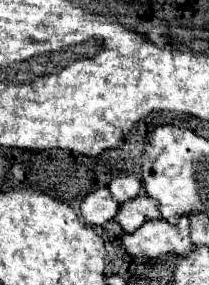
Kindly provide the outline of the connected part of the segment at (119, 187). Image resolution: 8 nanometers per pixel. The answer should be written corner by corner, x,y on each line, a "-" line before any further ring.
137,174
117,176
117,178
111,180
111,184
109,184
109,190
111,190
113,198
115,198
119,204
125,204
125,202
137,198
139,188
141,188
141,180
139,180

